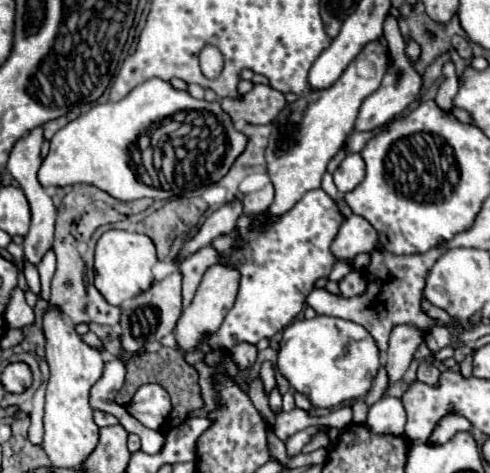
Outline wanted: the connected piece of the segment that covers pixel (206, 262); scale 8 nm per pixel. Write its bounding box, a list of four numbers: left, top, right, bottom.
[179,245,219,307]

